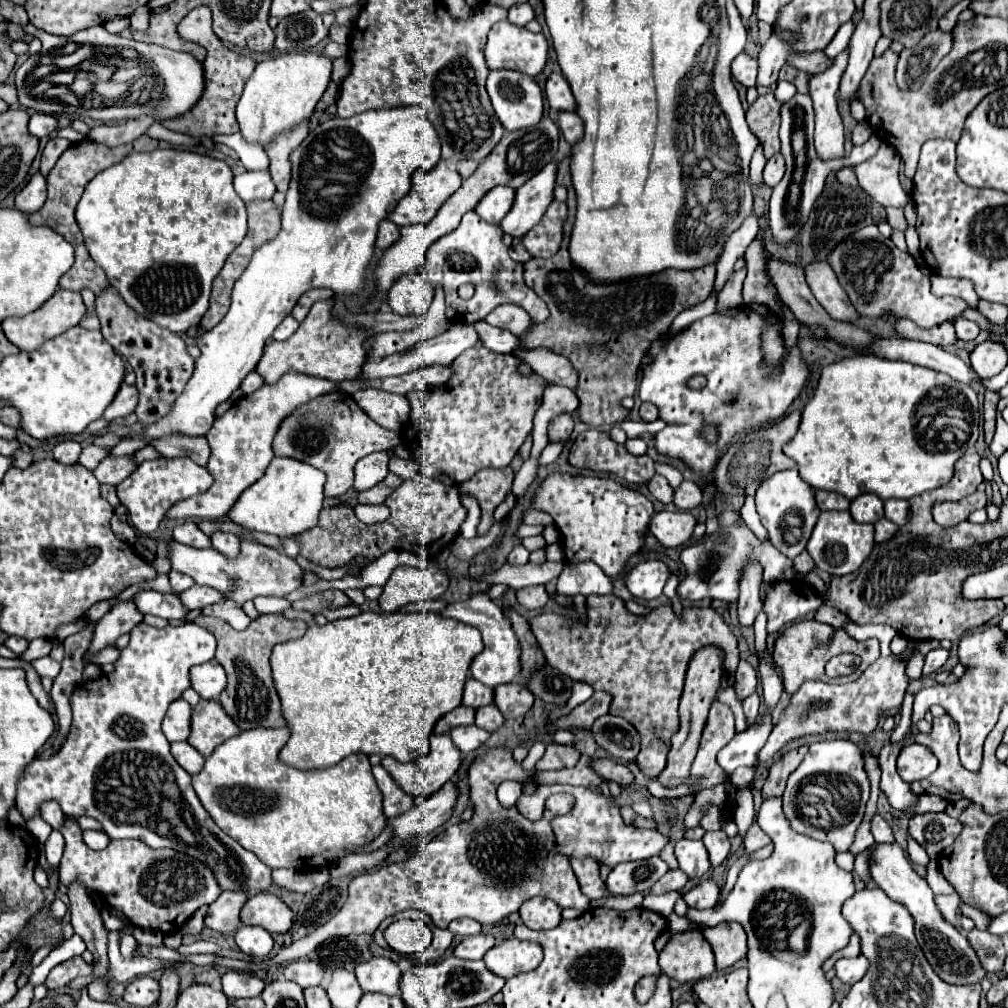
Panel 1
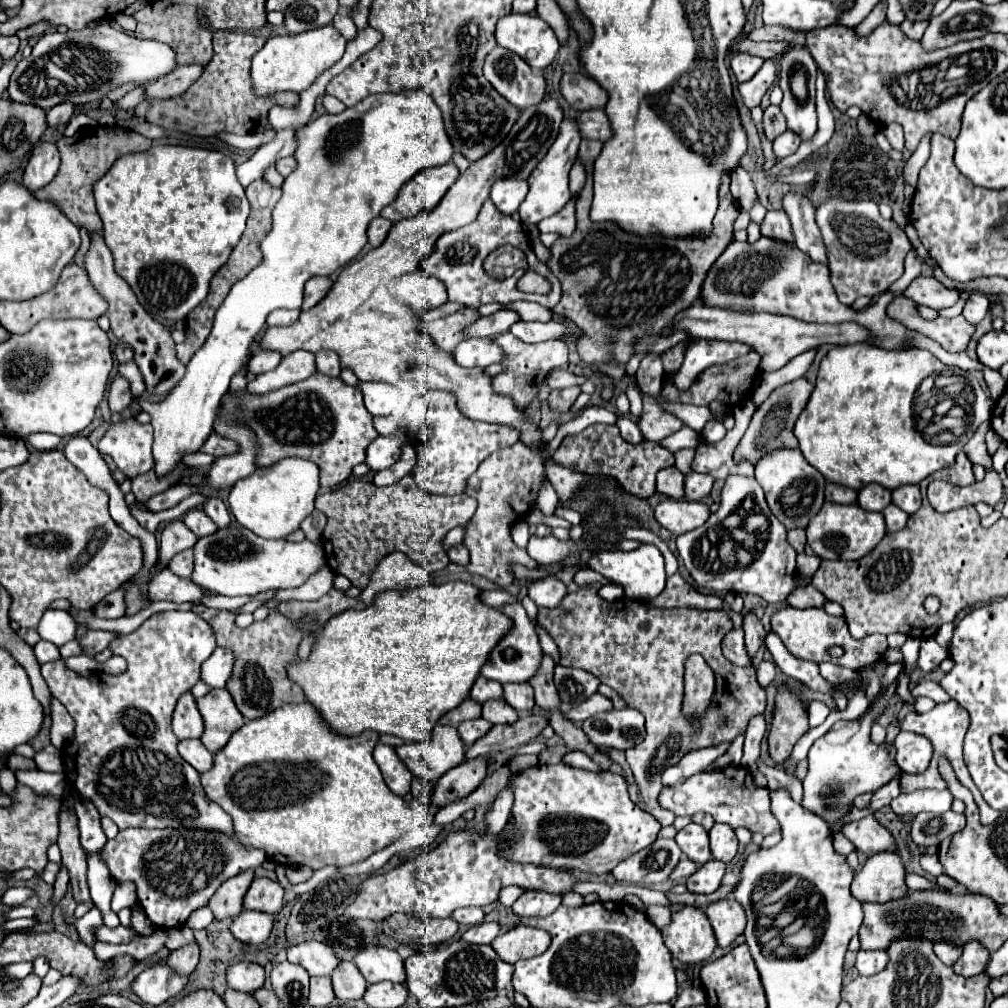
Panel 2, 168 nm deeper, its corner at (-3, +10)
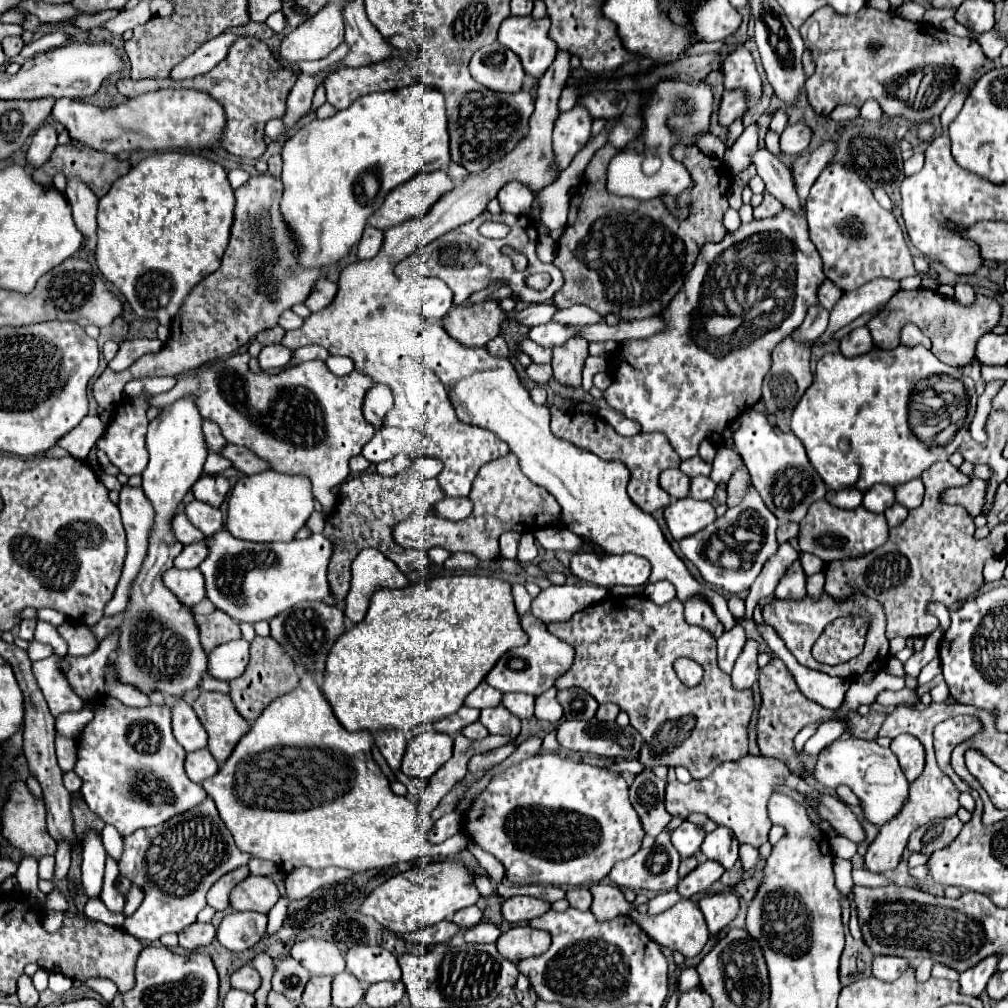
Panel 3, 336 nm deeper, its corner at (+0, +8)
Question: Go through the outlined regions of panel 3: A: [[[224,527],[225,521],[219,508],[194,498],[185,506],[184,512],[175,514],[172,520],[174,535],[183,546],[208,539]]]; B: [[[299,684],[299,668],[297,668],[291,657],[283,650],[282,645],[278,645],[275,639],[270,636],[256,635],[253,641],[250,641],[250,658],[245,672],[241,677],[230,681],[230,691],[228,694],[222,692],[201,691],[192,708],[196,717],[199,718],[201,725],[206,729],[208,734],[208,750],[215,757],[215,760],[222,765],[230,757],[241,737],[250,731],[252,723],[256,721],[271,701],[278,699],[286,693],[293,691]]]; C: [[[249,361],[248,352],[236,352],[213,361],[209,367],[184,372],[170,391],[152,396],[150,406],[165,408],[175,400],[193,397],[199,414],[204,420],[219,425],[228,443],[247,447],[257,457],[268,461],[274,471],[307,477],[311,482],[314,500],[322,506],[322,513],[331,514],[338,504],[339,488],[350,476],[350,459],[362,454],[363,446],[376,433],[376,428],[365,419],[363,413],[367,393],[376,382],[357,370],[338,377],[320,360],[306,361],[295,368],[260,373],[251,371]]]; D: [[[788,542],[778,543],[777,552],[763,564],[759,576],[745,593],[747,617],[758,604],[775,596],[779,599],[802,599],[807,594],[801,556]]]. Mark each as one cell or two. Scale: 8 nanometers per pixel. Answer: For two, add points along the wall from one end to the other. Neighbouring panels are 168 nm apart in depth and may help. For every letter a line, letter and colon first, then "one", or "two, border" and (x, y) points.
A: two, border (184, 512), (188, 520), (206, 537)
B: two, border (228, 694), (234, 708), (251, 724)
C: one
D: two, border (798, 555), (778, 580), (772, 592), (773, 595)

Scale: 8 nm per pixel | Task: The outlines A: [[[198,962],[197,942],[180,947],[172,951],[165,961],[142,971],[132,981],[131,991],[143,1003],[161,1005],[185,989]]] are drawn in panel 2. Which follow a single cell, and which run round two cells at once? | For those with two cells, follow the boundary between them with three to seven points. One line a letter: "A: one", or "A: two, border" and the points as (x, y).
A: two, border (165, 961), (178, 974), (188, 978)

